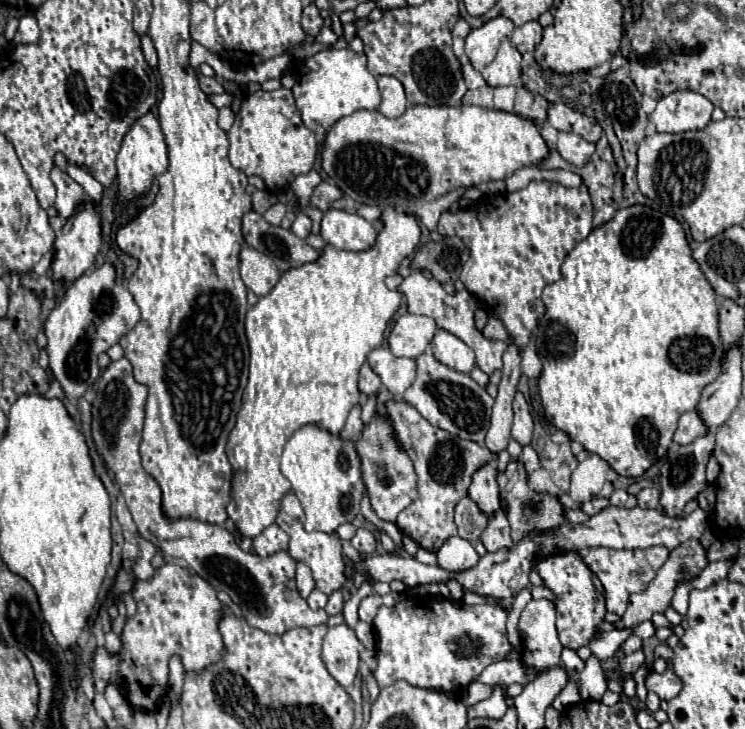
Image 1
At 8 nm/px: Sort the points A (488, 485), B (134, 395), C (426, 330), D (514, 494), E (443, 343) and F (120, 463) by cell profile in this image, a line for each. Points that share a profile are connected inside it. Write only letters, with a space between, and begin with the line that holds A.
A
B F
C
D
E

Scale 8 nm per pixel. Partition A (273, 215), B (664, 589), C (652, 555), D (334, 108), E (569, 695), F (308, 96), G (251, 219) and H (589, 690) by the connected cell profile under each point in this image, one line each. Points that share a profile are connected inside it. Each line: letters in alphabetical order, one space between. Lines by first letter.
A
B
C
D F
E
G
H

